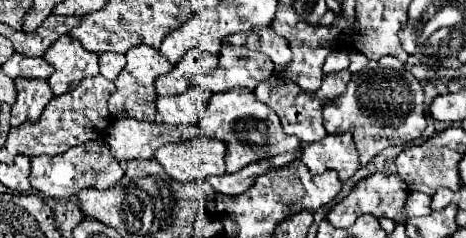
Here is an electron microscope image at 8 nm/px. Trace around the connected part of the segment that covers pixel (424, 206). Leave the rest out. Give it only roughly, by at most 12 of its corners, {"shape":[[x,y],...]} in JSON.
{"shape":[[411,193],[405,215],[429,215],[431,195]]}

